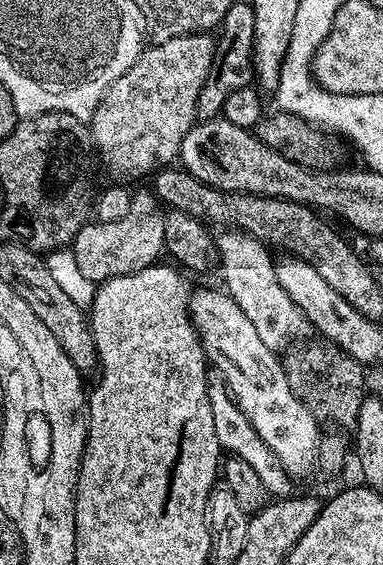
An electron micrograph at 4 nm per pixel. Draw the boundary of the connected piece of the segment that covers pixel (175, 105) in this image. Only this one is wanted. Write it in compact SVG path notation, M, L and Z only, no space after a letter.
M206 33L177 36L139 52L124 75L110 83L97 101L88 133L97 160L99 157L118 176L115 178L149 178L158 170L173 166L182 140L196 124L200 87L204 87L214 68L216 41Z

